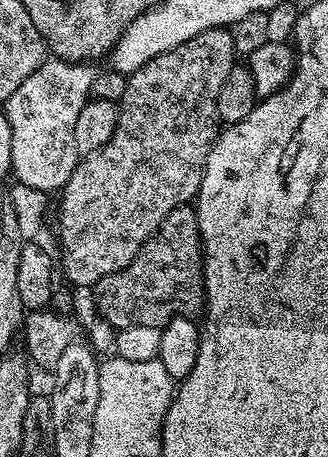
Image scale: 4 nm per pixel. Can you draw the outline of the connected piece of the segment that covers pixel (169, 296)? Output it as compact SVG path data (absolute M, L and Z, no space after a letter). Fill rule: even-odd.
M183 205L172 209L172 213L168 213L168 217L164 217L164 221L156 229L156 233L146 242L140 249L140 253L136 253L134 260L123 271L117 271L114 275L108 277L100 277L100 281L94 284L92 288L92 294L94 294L94 303L98 306L96 309L97 314L102 316L115 329L121 329L124 327L131 327L132 325L152 325L153 327L161 327L163 323L167 323L169 319L174 318L176 315L184 315L187 317L194 317L203 310L204 300L206 297L206 286L202 283L202 238L198 236L198 212L193 206Z

